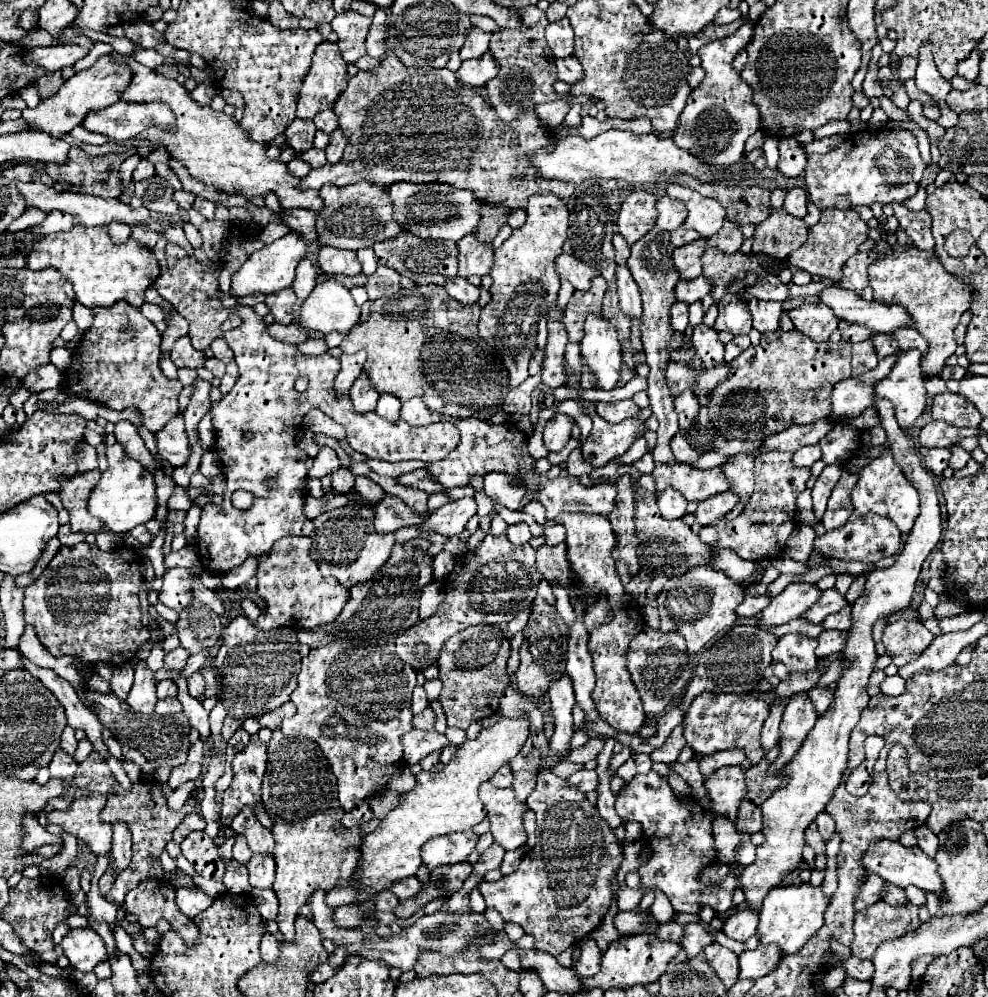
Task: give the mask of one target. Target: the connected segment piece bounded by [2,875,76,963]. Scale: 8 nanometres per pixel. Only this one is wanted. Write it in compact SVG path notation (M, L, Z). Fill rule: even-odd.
M40 875L36 879L22 877L22 881L10 889L10 903L2 909L2 919L16 929L22 941L26 941L26 945L30 945L42 961L56 963L52 931L72 913L76 913L76 909L70 903L70 893L66 891L62 879L56 875Z

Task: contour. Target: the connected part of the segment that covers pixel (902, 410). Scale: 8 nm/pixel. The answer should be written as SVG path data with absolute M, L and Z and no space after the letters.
M918 349L900 353L898 365L892 373L874 387L876 399L888 399L894 403L896 419L902 429L912 427L926 409L928 393L924 387L926 377L920 369L920 359L922 353Z

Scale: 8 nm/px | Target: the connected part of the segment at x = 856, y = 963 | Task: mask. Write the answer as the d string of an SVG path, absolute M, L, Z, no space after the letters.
M850 957L850 959L846 959L844 961L844 967L846 967L846 971L848 971L848 975L850 977L854 977L854 979L860 979L860 981L872 981L872 975L874 975L874 965L872 965L872 961L862 961L862 959L858 959L858 957Z

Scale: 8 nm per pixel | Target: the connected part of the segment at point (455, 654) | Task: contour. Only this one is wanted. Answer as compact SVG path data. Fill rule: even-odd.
M494 625L470 627L444 641L438 657L440 681L444 683L440 703L450 727L468 729L472 721L480 721L498 711L500 695L508 685L506 661L510 659L510 651L510 637Z

